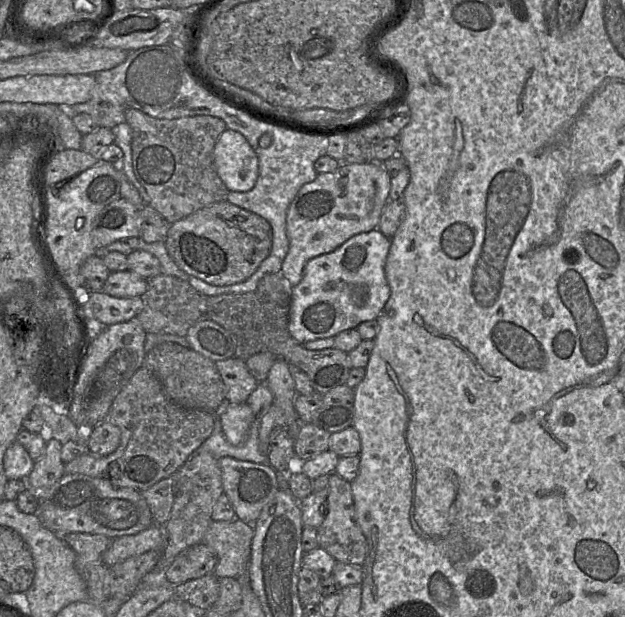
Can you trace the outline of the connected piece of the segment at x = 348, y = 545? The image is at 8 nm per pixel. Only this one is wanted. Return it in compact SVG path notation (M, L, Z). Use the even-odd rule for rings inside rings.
M333 472L329 474L329 485L327 513L317 529L319 547L337 562L362 566L367 555L367 542L356 518L351 483Z

